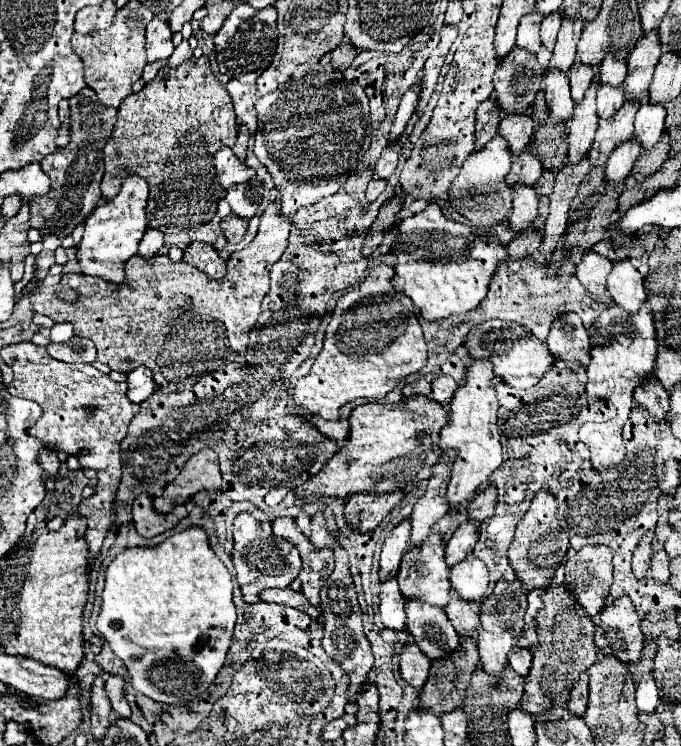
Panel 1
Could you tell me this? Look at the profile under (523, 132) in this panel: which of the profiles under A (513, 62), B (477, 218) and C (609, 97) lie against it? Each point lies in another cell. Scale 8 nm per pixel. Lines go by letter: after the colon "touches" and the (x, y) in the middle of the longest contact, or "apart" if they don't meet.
A: touches (516, 113)
B: touches (507, 144)
C: apart

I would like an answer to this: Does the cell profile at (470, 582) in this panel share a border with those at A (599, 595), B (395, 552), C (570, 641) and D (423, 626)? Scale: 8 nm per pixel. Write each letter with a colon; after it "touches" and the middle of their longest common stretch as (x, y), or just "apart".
A: apart
B: apart
C: apart
D: apart

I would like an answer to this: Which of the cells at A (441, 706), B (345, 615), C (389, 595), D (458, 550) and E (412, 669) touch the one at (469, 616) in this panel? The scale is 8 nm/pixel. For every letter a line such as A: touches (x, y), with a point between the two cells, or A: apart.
A: touches (467, 637)
B: apart
C: apart
D: apart
E: apart

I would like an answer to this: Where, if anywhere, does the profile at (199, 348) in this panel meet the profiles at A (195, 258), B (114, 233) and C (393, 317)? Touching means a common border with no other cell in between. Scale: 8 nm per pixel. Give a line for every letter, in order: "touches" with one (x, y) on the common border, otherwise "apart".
A: touches (203, 272)
B: touches (124, 272)
C: apart

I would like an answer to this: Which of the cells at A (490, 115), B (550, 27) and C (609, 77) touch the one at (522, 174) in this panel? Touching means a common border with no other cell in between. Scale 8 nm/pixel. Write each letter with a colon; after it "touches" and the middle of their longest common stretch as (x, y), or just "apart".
A: apart
B: apart
C: apart

